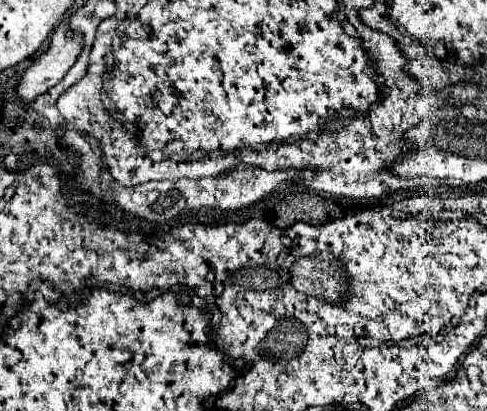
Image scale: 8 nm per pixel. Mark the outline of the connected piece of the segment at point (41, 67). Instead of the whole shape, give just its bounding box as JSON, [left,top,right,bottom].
[16,19,84,103]

